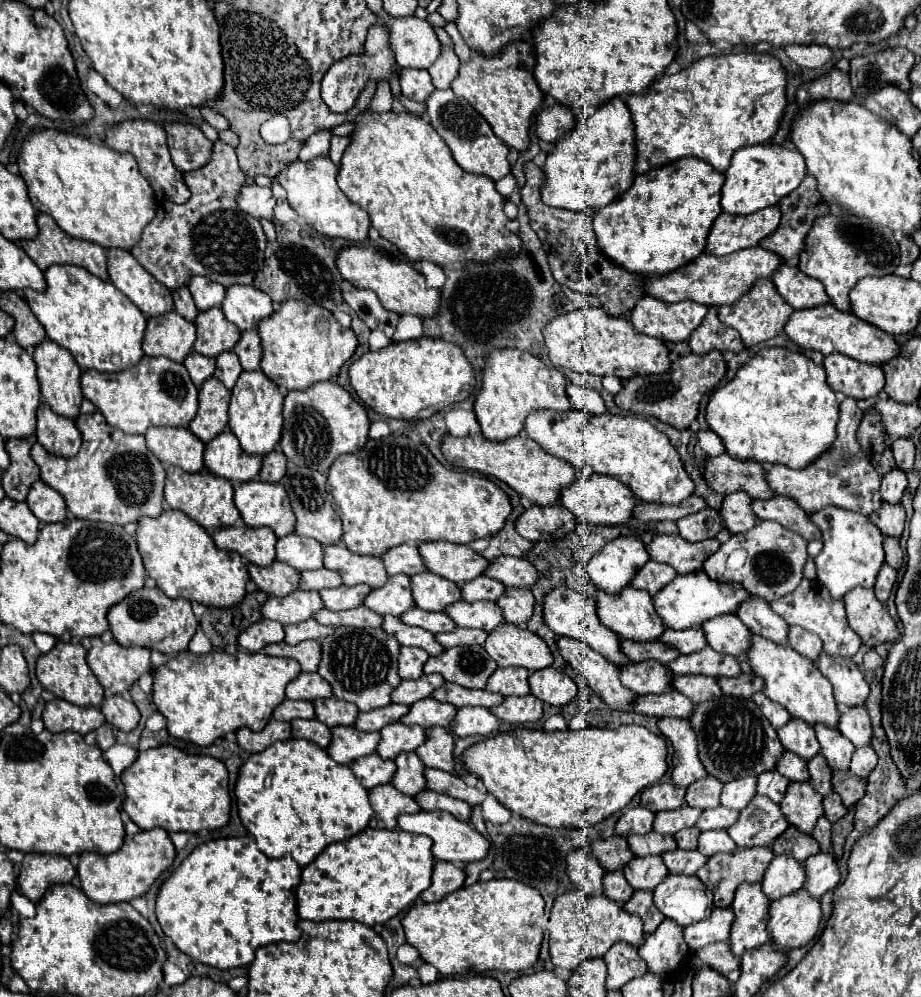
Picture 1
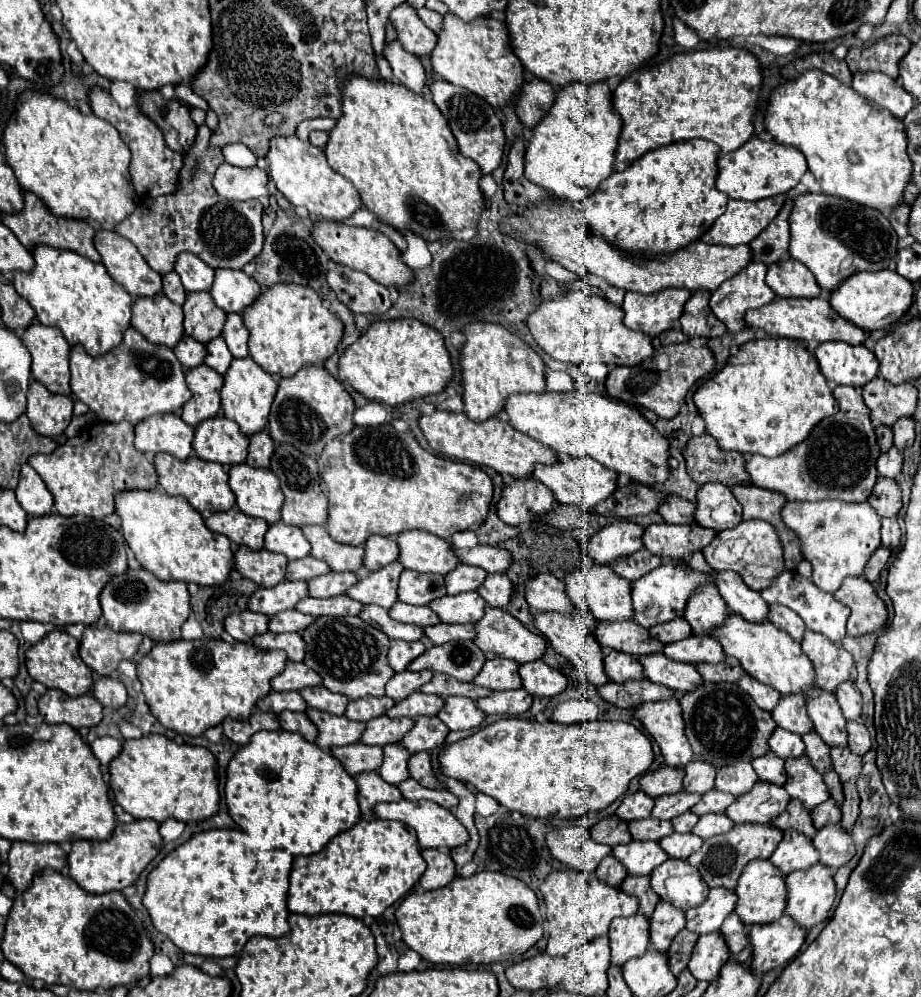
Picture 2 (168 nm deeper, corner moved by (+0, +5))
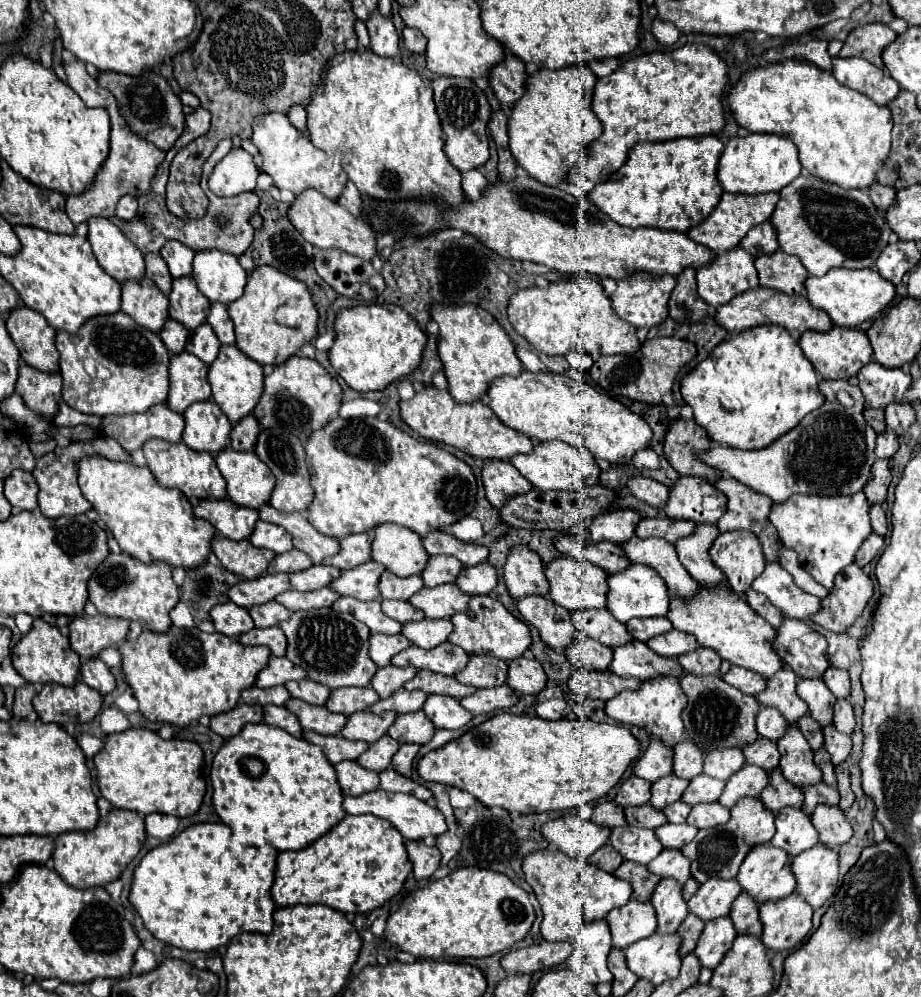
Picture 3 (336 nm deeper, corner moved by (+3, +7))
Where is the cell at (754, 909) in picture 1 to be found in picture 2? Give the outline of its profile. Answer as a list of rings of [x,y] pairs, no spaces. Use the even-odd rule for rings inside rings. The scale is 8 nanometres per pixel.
[[[755,859],[753,863],[747,863],[747,867],[743,869],[743,873],[739,877],[739,885],[737,885],[735,893],[739,897],[735,911],[747,927],[771,923],[773,919],[779,919],[787,905],[785,877],[781,871],[777,871],[777,867],[773,867],[773,863],[769,863],[769,859]]]

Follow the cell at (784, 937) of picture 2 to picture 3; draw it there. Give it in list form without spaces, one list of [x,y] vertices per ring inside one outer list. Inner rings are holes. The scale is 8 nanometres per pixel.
[[[792,893],[780,901],[760,905],[760,921],[766,951],[788,951],[808,937],[812,929],[812,907]]]

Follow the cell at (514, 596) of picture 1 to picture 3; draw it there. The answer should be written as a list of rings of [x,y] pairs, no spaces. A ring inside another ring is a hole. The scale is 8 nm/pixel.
[[[480,563],[474,567],[466,567],[460,577],[456,579],[456,585],[460,591],[476,597],[476,595],[488,595],[490,591],[496,589],[498,585],[498,575],[496,569],[488,563]]]

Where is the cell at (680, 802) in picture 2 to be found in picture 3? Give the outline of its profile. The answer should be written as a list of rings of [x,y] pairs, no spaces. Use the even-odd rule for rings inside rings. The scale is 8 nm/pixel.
[[[668,775],[668,777],[662,777],[660,781],[656,781],[652,785],[652,799],[650,799],[650,805],[654,809],[664,809],[676,801],[682,799],[684,795],[684,789],[688,787],[688,781],[684,779],[678,779],[676,775]]]

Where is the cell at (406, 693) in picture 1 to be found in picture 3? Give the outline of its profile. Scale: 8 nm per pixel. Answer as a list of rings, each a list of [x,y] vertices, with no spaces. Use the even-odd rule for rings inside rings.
[[[394,665],[380,667],[372,679],[372,687],[382,699],[386,699],[394,691],[398,691],[408,679],[412,679],[416,673],[418,673],[416,667],[394,667]]]

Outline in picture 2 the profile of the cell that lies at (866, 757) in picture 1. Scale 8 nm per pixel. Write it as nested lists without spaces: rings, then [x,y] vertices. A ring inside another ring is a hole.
[[[847,721],[847,743],[849,749],[855,751],[857,755],[867,753],[867,749],[871,747],[869,731],[861,721]]]

